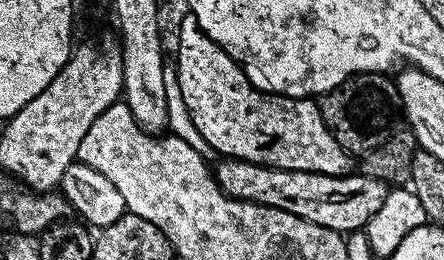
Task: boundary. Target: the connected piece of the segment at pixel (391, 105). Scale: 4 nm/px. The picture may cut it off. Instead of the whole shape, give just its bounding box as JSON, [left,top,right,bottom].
[319,73,402,156]

